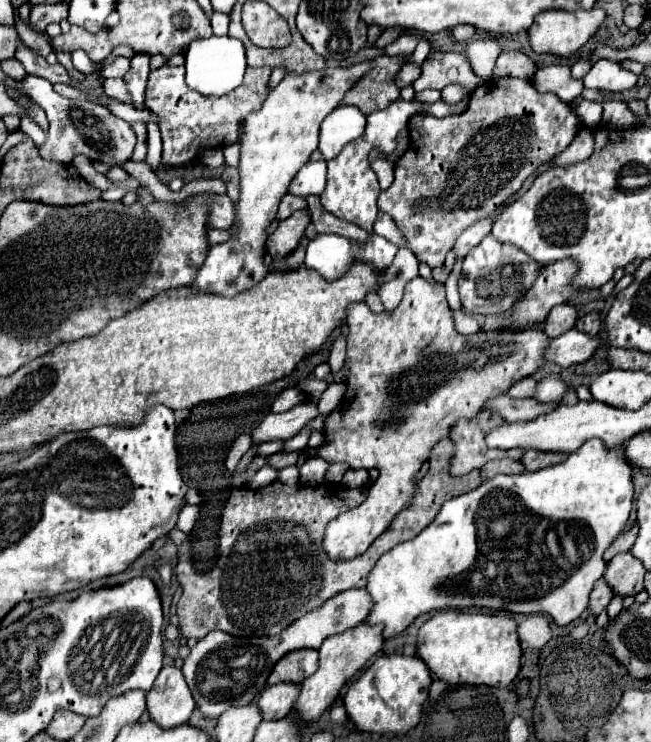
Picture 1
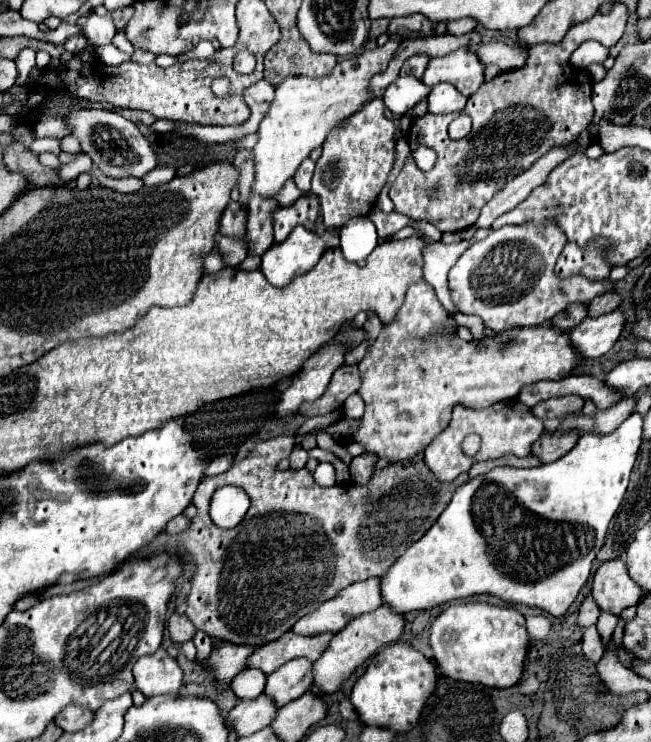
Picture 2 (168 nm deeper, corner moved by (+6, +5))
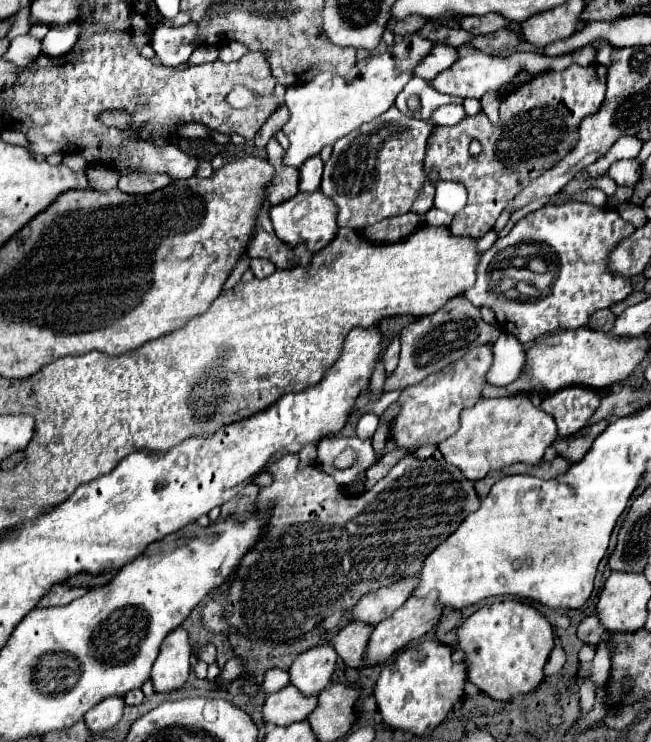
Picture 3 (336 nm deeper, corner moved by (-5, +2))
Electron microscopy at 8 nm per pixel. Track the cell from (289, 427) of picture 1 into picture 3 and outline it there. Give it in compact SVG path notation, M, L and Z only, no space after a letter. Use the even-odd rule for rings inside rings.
M462 295L450 299L442 309L428 317L420 317L418 321L410 323L402 331L402 351L400 351L400 365L384 383L384 391L396 391L410 385L420 383L428 375L442 371L446 365L462 359L468 351L478 345L494 343L500 335L496 325L488 325L480 317L480 309L468 303Z

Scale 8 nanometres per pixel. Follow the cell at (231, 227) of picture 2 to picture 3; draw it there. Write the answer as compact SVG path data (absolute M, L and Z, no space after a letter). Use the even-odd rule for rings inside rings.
M264 207L260 211L252 241L248 245L248 257L262 257L262 259L272 259L272 263L276 263L278 271L288 271L294 267L288 267L288 251L292 251L292 247L288 247L286 243L282 243L270 223L268 217L268 207Z

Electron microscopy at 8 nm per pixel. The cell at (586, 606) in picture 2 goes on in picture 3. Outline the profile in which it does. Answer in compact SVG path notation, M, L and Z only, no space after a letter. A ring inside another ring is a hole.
M596 615L586 617L580 625L578 625L578 639L584 641L586 645L598 645L600 639L604 635L604 627L600 625L600 619Z

